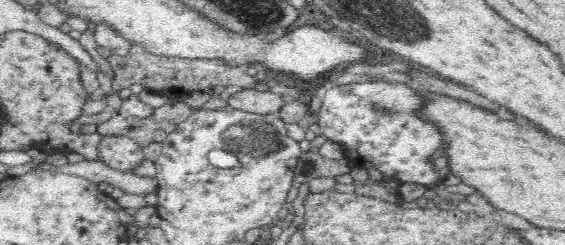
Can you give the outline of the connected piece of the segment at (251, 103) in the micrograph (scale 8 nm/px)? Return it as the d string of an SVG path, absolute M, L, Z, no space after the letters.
M256 87L239 88L230 95L228 102L231 107L268 114L279 111L285 100L286 97L269 91L267 87Z

